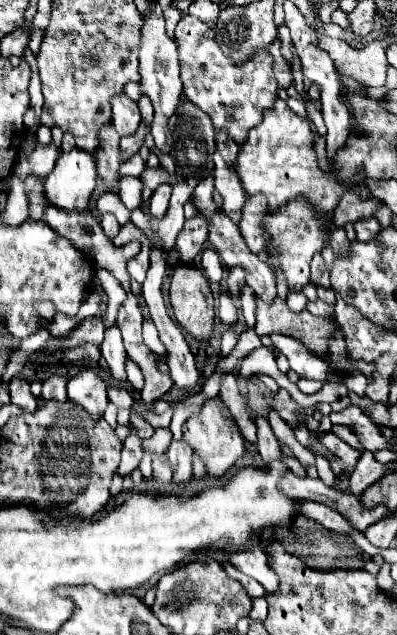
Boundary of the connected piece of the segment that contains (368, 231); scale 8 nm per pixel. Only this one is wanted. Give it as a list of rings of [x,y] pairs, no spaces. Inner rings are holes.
[[[365,218],[353,224],[356,231],[356,236],[359,241],[367,242],[373,240],[379,232],[381,232],[381,224],[377,218]]]

